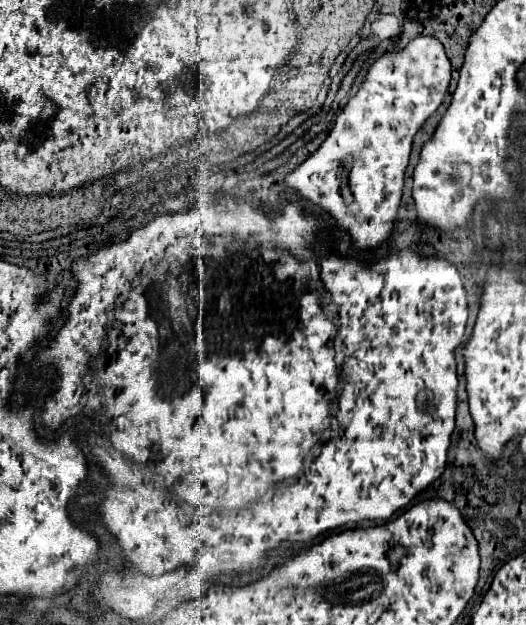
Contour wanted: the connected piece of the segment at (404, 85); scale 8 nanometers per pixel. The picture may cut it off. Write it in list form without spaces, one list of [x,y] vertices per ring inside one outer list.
[[[420,36],[406,48],[384,54],[370,66],[362,88],[338,114],[320,150],[286,176],[286,188],[328,210],[338,228],[352,234],[358,248],[380,246],[388,238],[400,206],[412,138],[442,104],[450,74],[444,46],[432,36]]]

